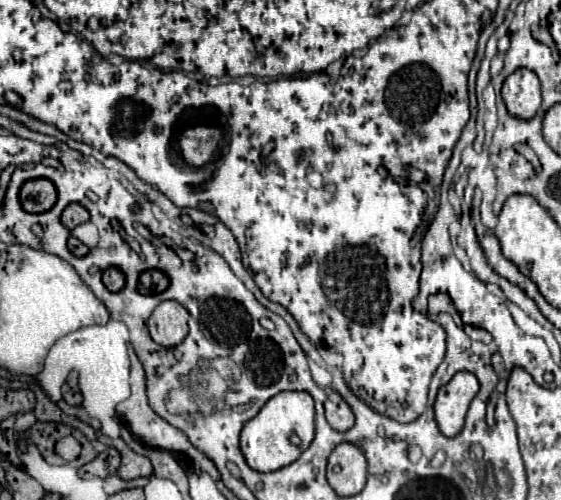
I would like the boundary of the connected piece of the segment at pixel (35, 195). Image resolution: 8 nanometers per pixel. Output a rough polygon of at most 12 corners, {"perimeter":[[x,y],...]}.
{"perimeter":[[31,179],[19,199],[27,213],[55,205],[57,189],[49,179]]}

